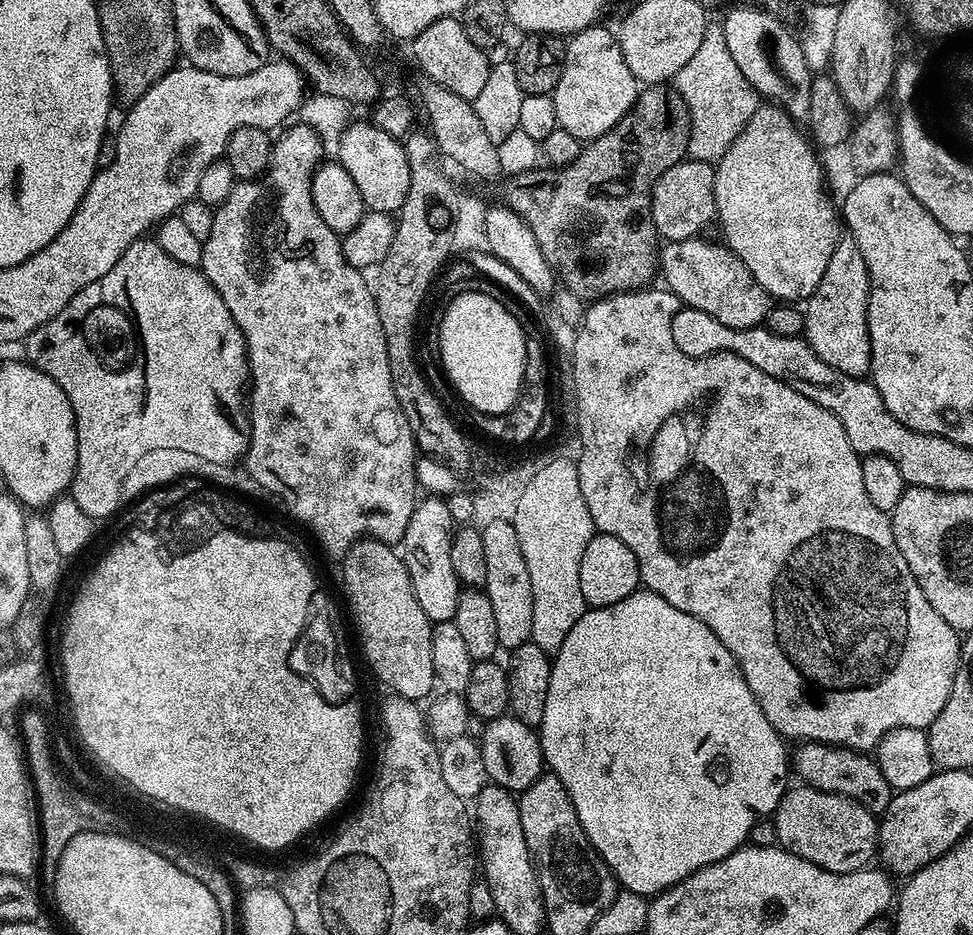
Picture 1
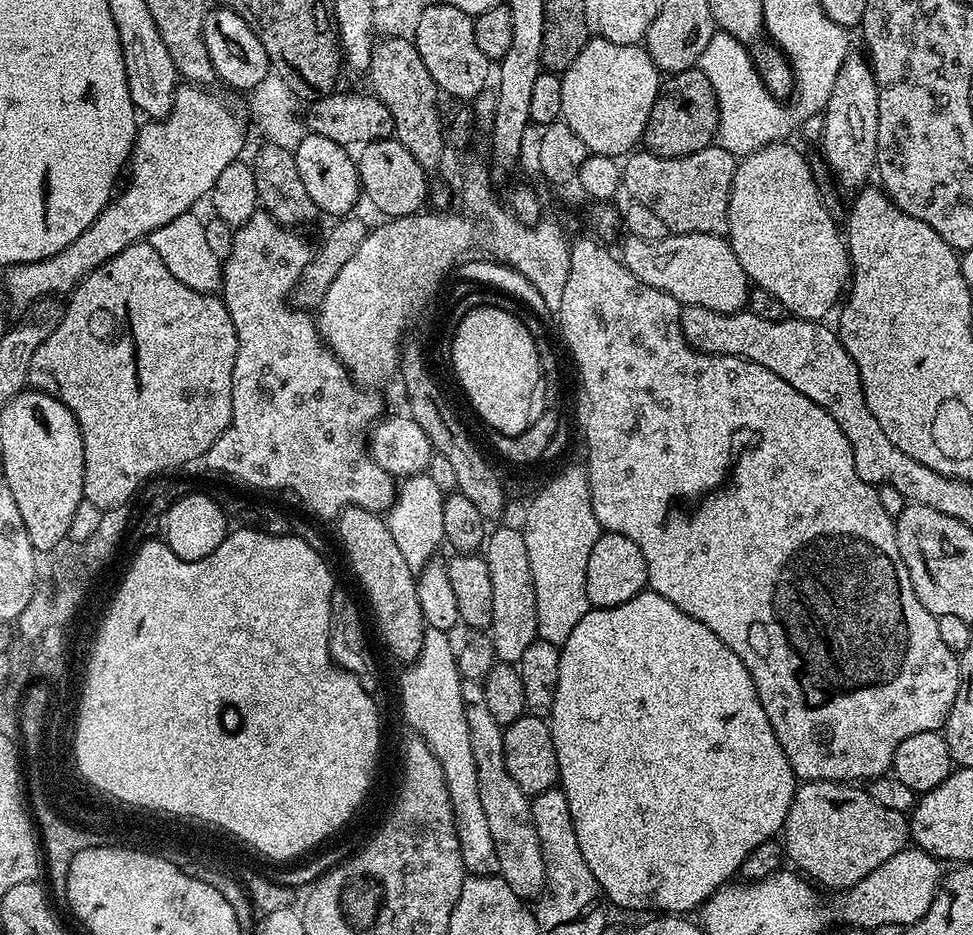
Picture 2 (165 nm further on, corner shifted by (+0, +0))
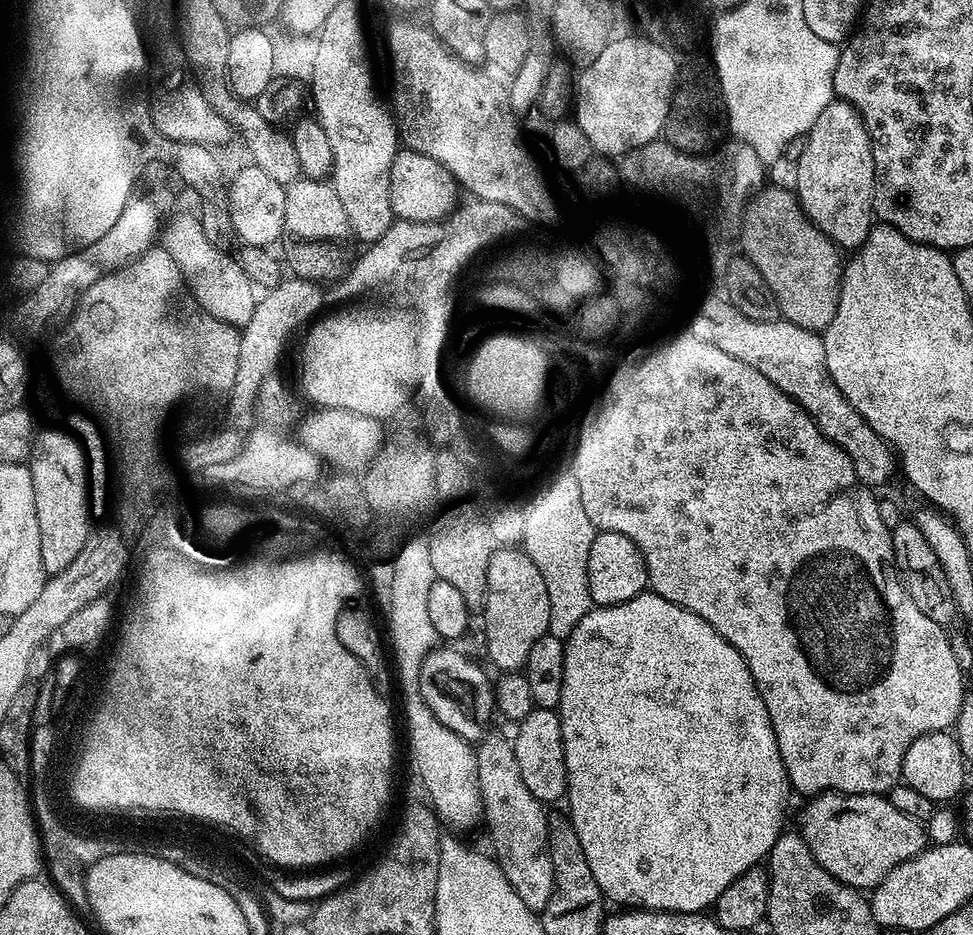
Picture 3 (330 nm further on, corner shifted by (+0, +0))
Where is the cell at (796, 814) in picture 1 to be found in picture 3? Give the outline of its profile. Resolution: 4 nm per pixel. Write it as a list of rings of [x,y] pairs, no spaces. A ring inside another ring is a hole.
[[[822,792],[811,797],[804,808],[804,841],[810,846],[810,854],[834,878],[852,888],[875,890],[899,864],[914,858],[926,847],[926,828],[923,823],[902,814],[887,795],[854,794],[853,792]]]

